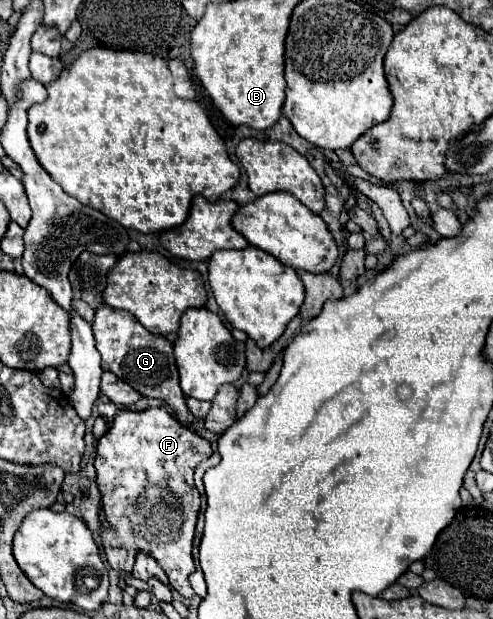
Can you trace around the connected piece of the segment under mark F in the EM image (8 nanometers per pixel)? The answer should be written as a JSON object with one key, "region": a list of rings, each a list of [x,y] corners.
{"region":[[[149,407],[145,411],[123,409],[115,415],[113,425],[99,439],[97,455],[95,455],[97,483],[101,489],[101,507],[109,523],[109,529],[103,531],[105,557],[107,561],[113,557],[115,565],[119,565],[113,569],[131,571],[135,563],[135,549],[141,549],[159,561],[175,591],[179,591],[185,599],[195,597],[195,591],[189,585],[189,575],[195,571],[191,549],[193,549],[193,533],[195,533],[201,497],[193,485],[193,471],[201,461],[209,459],[211,453],[213,453],[211,443],[205,437],[181,425],[163,407]]]}

